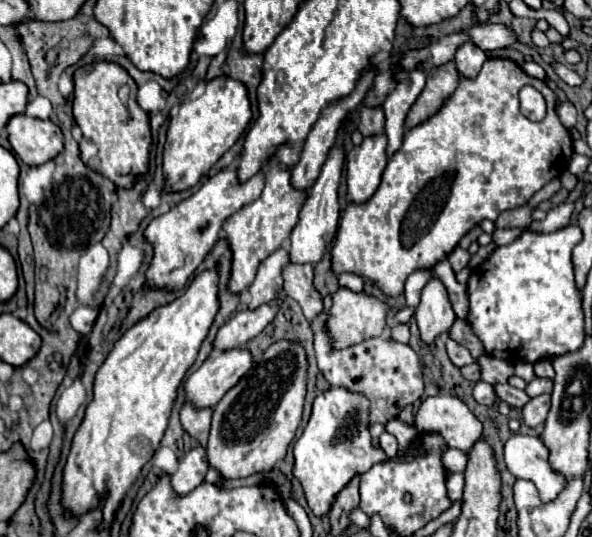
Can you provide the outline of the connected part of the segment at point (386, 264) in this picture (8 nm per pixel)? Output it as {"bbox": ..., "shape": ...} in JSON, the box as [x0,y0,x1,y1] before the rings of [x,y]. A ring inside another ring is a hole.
{"bbox":[332,58,572,296],"shape":[[[490,58],[474,80],[460,80],[460,86],[436,116],[404,134],[404,144],[390,158],[376,194],[364,204],[346,206],[332,242],[332,272],[336,276],[354,272],[370,280],[382,294],[400,296],[412,272],[418,268],[430,270],[442,262],[458,246],[460,238],[484,218],[496,220],[500,212],[526,204],[534,192],[568,168],[570,158],[572,138],[556,116],[554,92],[546,82],[528,76],[516,62]],[[526,84],[534,86],[546,100],[548,114],[542,122],[532,122],[520,112],[518,92]]]}

